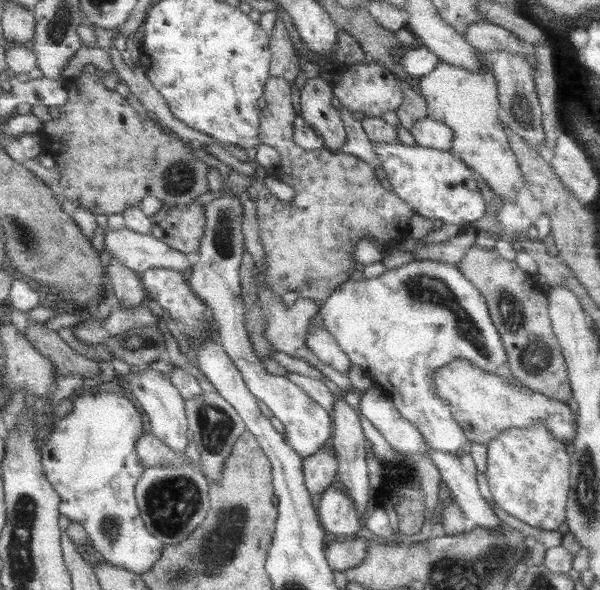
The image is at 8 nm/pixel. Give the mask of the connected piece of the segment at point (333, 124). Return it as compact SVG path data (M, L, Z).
M325 78L308 79L302 91L302 116L326 140L331 149L348 143L348 130L340 111L333 106L334 85Z

